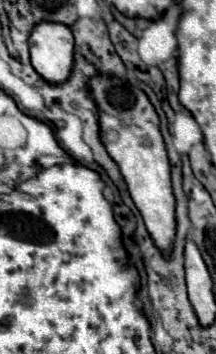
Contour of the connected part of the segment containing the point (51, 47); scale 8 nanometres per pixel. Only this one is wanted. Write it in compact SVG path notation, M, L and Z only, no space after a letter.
M40 21L36 29L32 29L30 39L30 59L32 67L50 83L64 83L70 75L72 69L72 53L74 53L74 41L72 41L72 31L66 25L56 25L54 21Z

